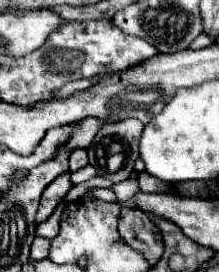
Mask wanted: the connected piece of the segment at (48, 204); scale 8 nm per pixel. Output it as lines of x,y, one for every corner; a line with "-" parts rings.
66,171
64,175
60,175
58,179
54,179
54,181
44,189
42,201
40,201
40,207
38,207
38,213
36,213
36,221
38,221
38,223
46,221
46,219
54,213
56,205
66,197
66,193
70,191
70,187
72,187
70,171

